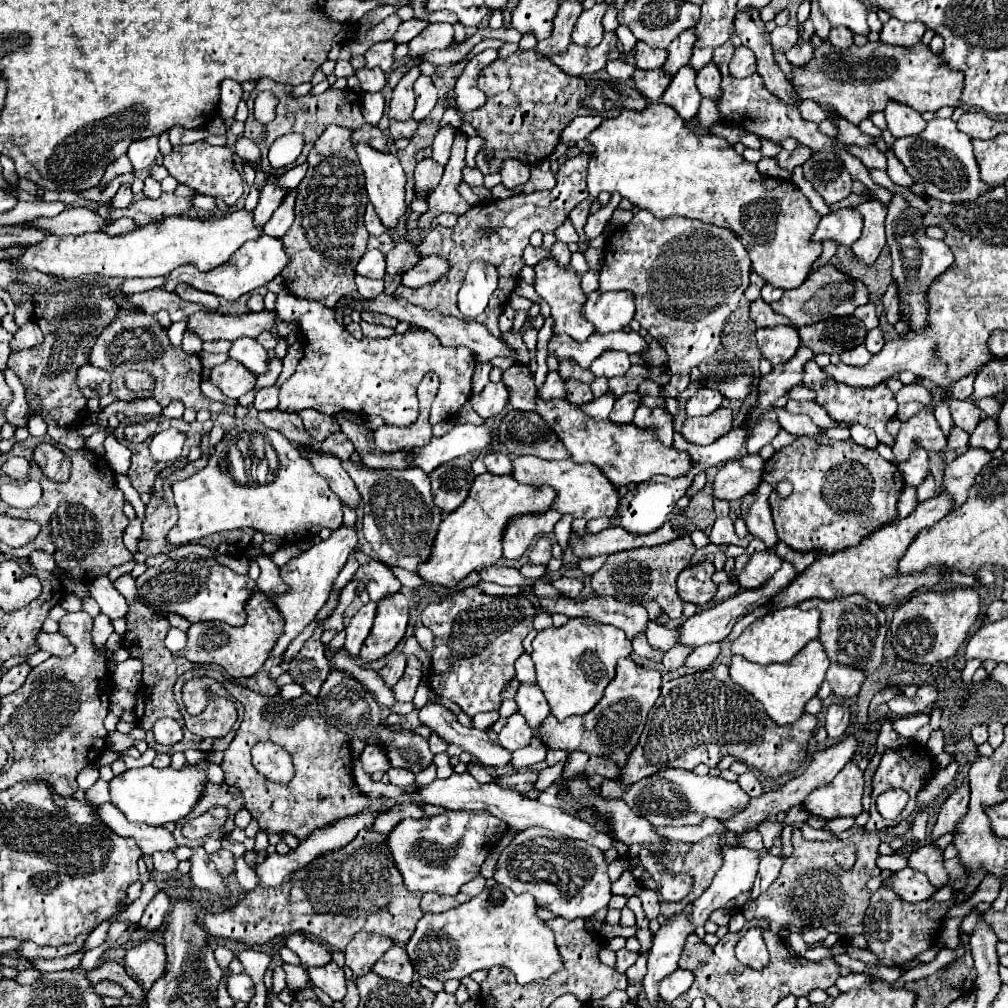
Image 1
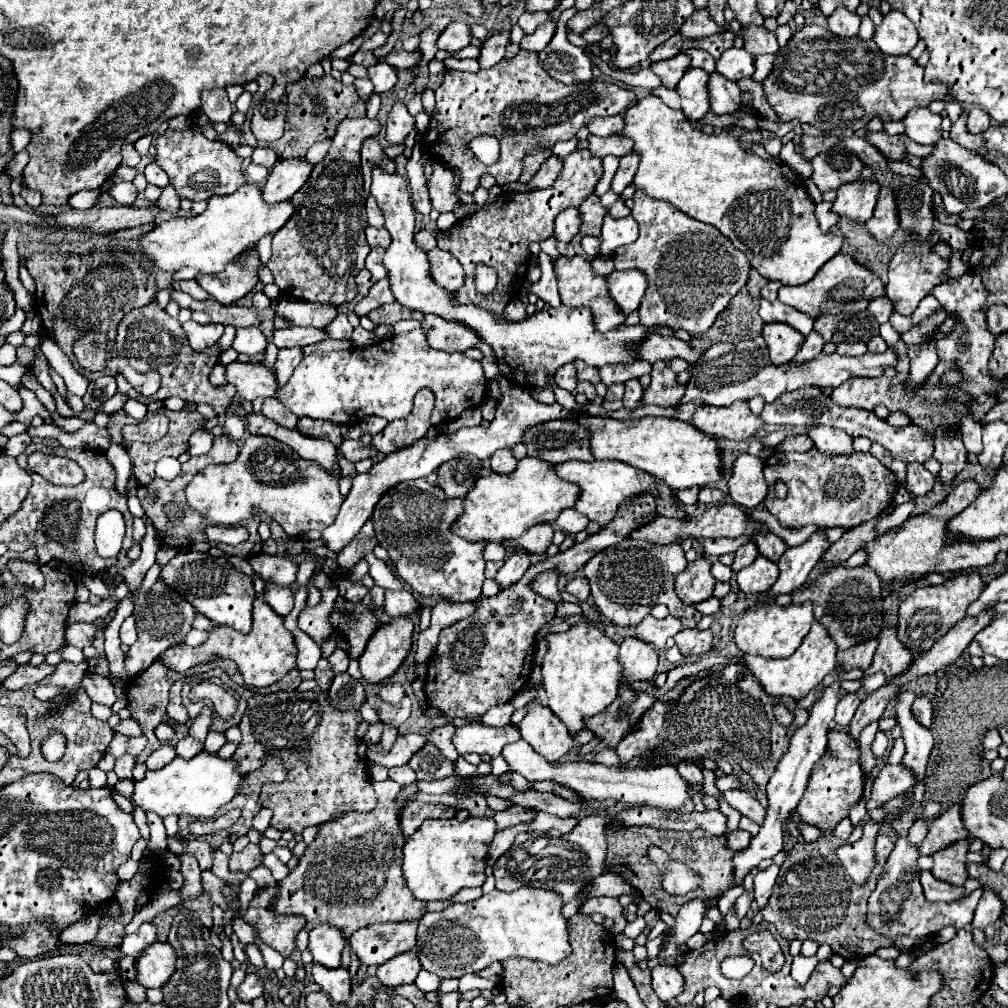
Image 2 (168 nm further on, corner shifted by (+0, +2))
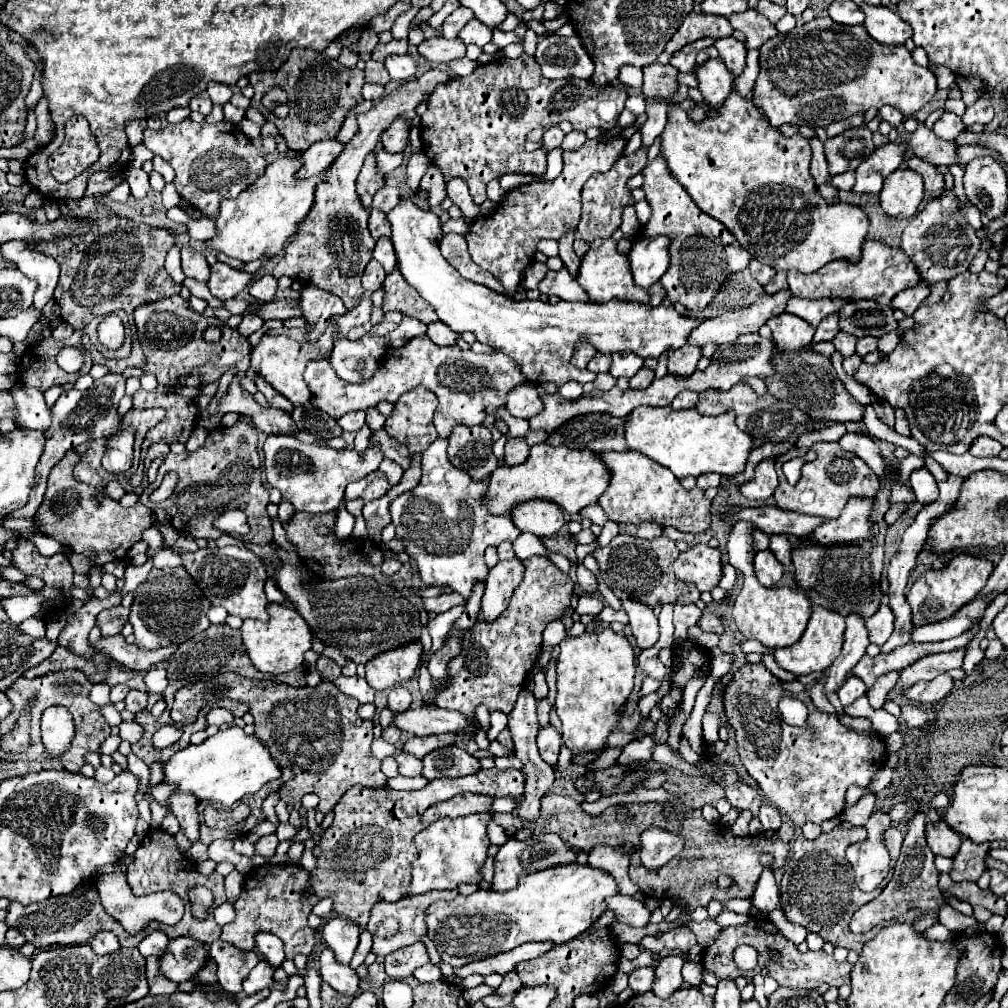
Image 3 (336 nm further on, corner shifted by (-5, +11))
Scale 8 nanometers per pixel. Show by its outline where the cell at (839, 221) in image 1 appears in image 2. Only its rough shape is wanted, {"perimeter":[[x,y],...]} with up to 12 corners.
{"perimeter":[[878,183],[838,189],[832,211],[860,225],[872,217]]}

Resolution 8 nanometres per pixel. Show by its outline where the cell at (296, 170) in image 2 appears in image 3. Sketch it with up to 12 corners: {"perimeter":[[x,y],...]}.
{"perimeter":[[335,138],[315,142],[301,154],[297,176],[325,172],[343,152]]}

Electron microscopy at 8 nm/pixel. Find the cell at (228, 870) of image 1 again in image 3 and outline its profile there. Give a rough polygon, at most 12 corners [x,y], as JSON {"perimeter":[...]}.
{"perimeter":[[275,834],[263,836],[255,846],[257,854],[271,858],[279,846]]}

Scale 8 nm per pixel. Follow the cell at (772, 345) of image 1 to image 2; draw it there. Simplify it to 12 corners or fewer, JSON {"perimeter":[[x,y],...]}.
{"perimeter":[[766,323],[774,365],[784,365],[804,343],[804,335],[784,323]]}

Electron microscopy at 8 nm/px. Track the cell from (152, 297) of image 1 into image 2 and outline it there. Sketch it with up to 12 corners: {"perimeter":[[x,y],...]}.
{"perimeter":[[170,289],[170,299],[190,311],[204,311],[214,323],[254,327],[256,309],[196,301]]}

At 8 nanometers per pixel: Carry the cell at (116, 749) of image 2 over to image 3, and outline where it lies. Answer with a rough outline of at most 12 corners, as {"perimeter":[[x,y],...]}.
{"perimeter":[[110,735],[101,745],[100,754],[118,750],[121,738]]}

